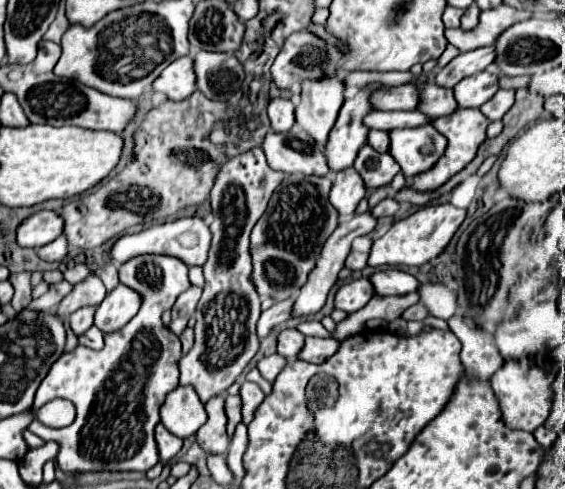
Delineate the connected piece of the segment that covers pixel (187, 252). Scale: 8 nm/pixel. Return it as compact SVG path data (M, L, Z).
M182 217L182 219L176 219L176 221L162 223L162 225L152 225L152 227L136 233L136 235L122 235L112 245L110 257L112 257L114 265L122 265L130 257L136 257L136 255L142 255L142 253L164 253L164 255L178 257L188 267L192 267L192 265L204 265L206 263L210 241L212 241L210 227L200 217Z

